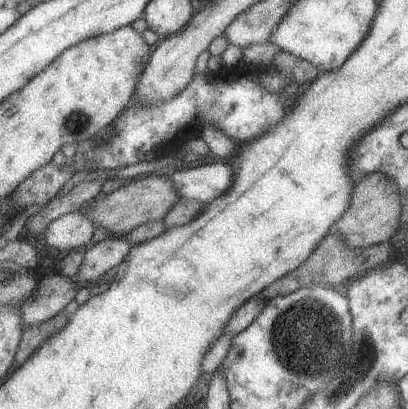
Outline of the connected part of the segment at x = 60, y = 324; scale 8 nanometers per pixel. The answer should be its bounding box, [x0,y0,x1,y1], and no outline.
[17,312,71,366]

